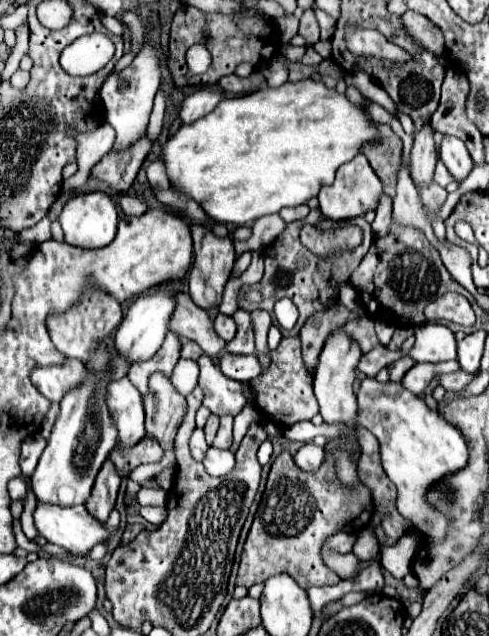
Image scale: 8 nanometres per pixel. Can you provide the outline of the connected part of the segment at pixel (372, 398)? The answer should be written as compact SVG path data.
M365 377L359 385L357 401L359 425L377 437L381 447L381 465L399 491L401 515L409 517L419 533L429 533L429 537L445 537L447 521L433 507L425 505L425 493L433 481L461 469L461 465L469 459L467 443L461 431L445 421L437 411L429 409L423 399L395 381L379 383L373 377Z

